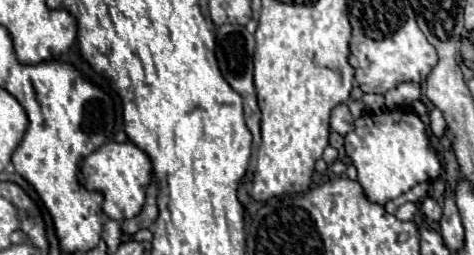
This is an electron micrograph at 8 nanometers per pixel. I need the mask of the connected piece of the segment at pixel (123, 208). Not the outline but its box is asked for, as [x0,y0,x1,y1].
[81,142,153,220]

